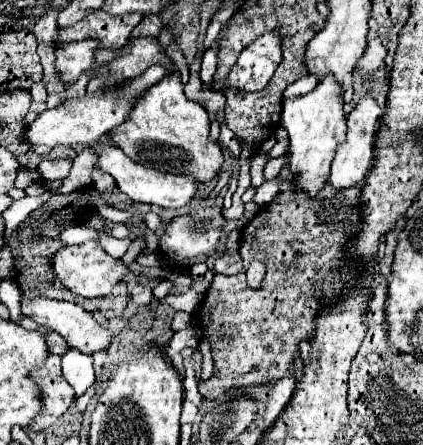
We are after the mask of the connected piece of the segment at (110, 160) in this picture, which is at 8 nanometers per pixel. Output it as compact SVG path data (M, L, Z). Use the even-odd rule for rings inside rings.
M100 146L100 158L98 158L98 166L108 172L118 188L132 200L132 202L146 202L152 206L162 206L162 208L182 208L188 206L192 202L192 198L198 192L198 186L194 182L190 182L184 176L176 176L176 174L166 174L166 172L158 172L152 168L144 168L142 164L132 162L120 148L116 146Z

